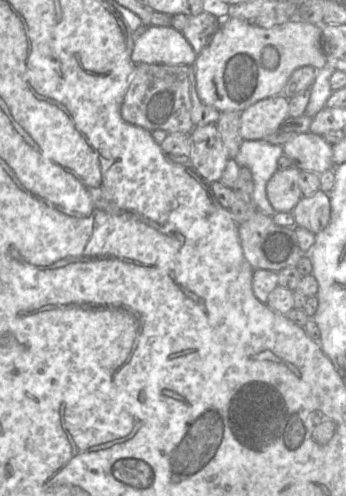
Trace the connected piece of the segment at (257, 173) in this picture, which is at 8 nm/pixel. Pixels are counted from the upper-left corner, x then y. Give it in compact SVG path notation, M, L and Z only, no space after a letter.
M265 139L243 140L234 158L241 167L251 170L257 208L271 217L277 212L268 200L266 187L270 178L278 170L278 159L283 154L283 146L270 144Z

